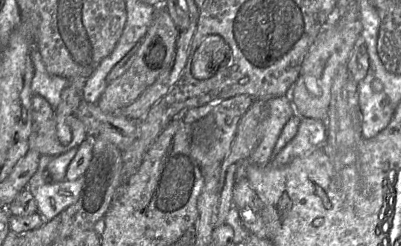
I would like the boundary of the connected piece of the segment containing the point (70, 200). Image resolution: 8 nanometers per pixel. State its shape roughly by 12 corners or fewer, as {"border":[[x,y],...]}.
{"border":[[40,155],[25,188],[33,195],[45,222],[74,204],[84,184],[45,183],[52,156]]}

